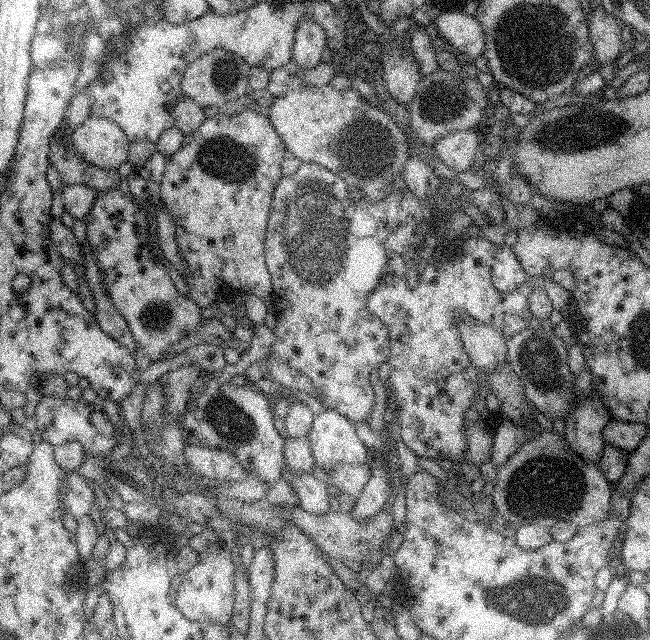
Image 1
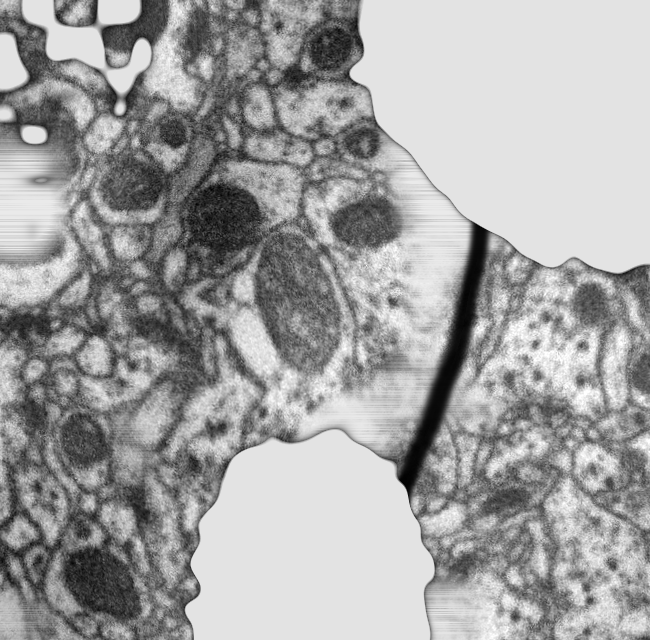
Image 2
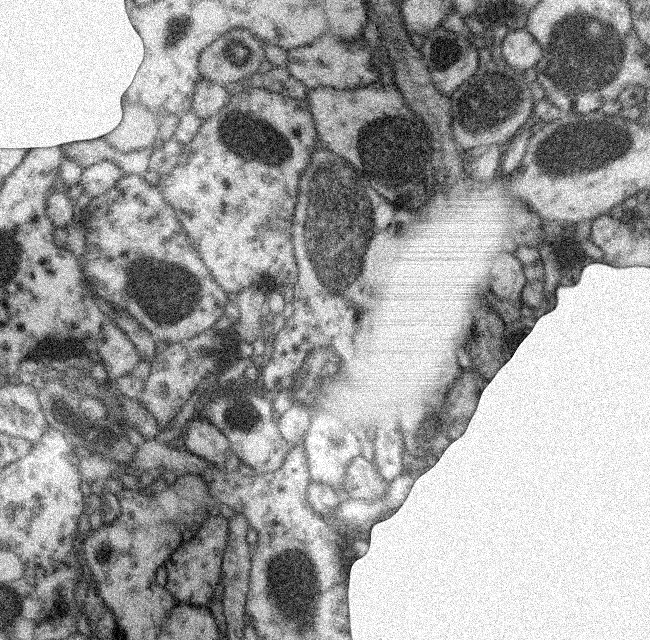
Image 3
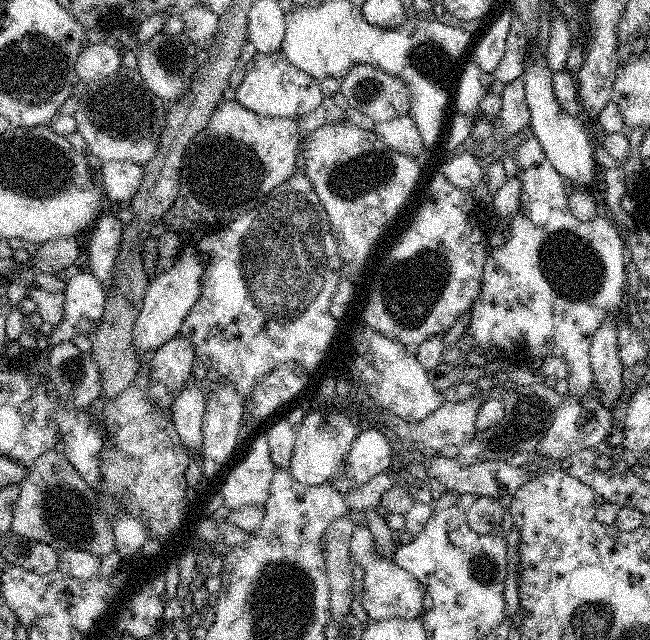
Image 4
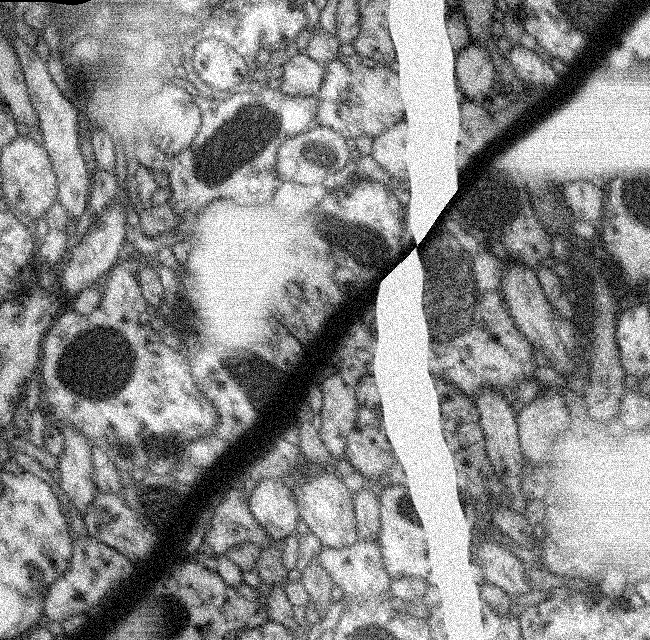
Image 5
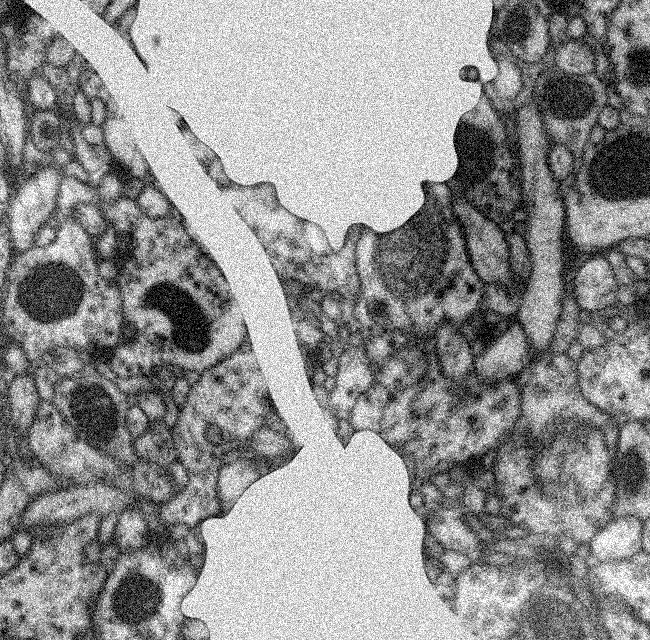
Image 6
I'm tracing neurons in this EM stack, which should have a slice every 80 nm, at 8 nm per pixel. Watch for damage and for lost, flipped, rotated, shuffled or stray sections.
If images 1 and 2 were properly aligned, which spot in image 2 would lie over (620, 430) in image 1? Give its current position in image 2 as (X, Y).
(16, 528)

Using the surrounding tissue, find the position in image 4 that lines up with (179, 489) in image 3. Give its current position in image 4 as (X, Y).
(402, 502)

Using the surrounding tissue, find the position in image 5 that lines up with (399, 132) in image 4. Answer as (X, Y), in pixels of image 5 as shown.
(296, 194)

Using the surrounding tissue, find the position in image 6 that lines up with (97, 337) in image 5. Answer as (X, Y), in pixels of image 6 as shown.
(54, 268)

